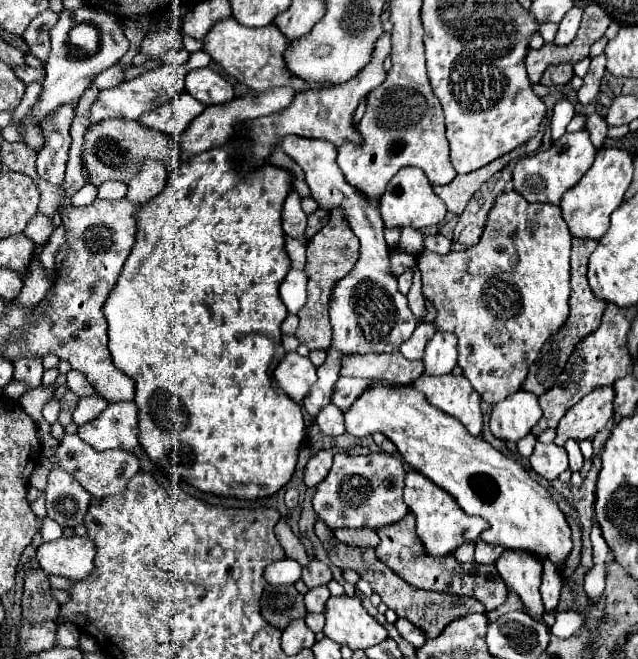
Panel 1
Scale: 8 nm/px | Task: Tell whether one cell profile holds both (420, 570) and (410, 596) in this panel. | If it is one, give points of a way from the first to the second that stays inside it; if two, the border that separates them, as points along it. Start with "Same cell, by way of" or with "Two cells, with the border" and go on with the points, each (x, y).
Two cells, with the border (375, 548), (376, 557), (392, 569), (398, 577), (404, 579), (406, 583), (410, 583), (410, 585), (418, 587), (418, 589), (469, 597)

